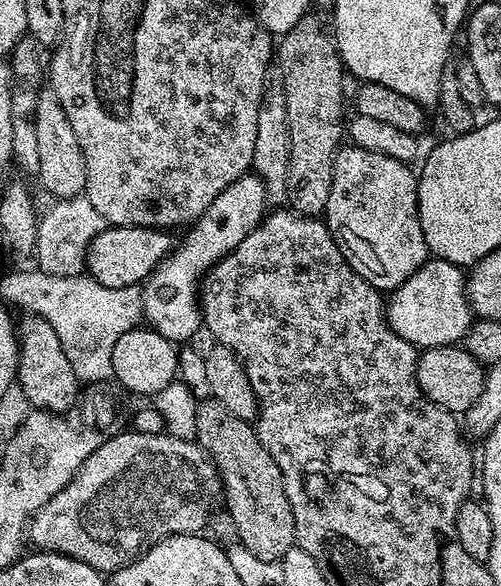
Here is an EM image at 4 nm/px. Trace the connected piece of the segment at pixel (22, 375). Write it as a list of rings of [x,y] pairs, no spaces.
[[[25,313],[21,317],[16,382],[19,385],[21,383],[22,393],[33,402],[34,408],[58,413],[72,412],[78,406],[76,403],[79,380],[67,361],[58,334],[41,315]]]

